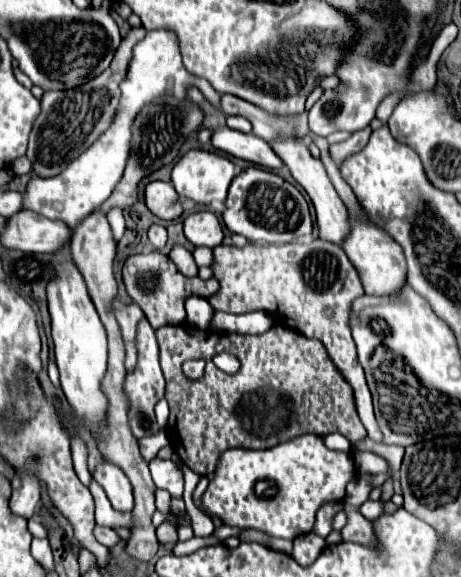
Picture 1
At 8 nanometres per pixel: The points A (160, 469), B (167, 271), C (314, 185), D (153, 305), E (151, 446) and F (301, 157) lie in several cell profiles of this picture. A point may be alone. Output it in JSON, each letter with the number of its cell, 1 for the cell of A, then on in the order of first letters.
{"A":1,"B":2,"C":3,"D":2,"E":4,"F":3}

